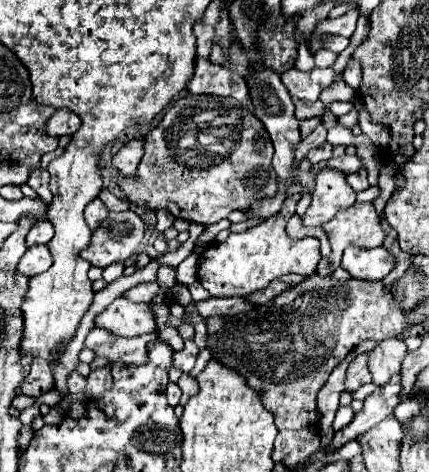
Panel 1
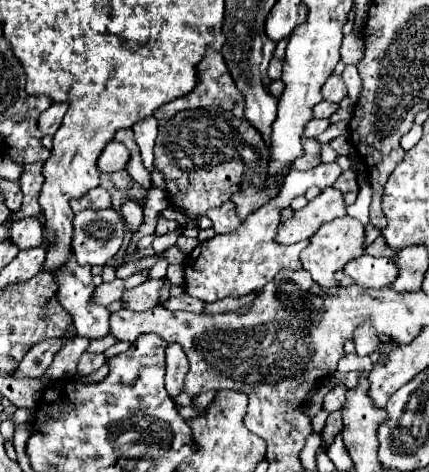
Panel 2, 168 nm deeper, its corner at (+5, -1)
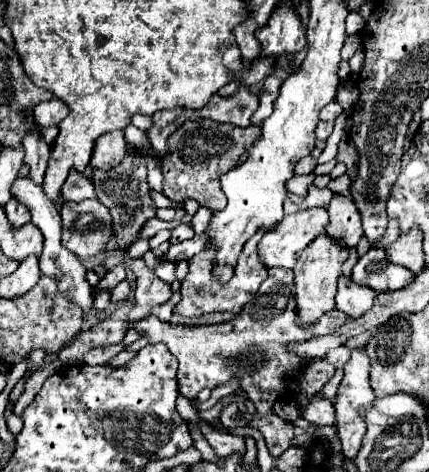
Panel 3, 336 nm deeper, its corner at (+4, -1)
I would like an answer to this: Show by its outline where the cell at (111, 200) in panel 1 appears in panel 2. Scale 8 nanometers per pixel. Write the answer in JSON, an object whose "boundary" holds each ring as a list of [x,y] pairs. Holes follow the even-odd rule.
{"boundary":[[[135,201],[123,203],[121,215],[123,215],[123,219],[127,221],[127,225],[131,227],[131,231],[137,231],[137,227],[139,227],[141,221],[143,221],[143,209],[141,209],[141,205],[137,205]]]}

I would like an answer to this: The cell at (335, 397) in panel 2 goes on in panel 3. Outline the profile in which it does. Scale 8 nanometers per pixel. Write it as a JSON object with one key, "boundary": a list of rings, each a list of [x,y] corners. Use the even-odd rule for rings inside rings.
{"boundary":[[[310,399],[306,409],[300,413],[302,419],[316,425],[334,425],[334,405],[328,399]]]}

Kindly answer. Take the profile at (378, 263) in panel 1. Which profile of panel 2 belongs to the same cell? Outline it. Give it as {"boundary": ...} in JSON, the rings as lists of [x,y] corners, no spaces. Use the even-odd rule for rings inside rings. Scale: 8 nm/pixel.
{"boundary":[[[363,255],[353,261],[349,261],[343,269],[347,277],[353,279],[355,285],[367,287],[367,289],[381,289],[393,283],[397,277],[397,267],[389,257],[373,257]]]}

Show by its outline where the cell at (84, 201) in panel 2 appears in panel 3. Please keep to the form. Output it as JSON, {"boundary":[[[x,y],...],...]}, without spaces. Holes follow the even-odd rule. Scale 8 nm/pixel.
{"boundary":[[[70,171],[66,183],[62,185],[62,197],[66,201],[84,201],[94,195],[94,185],[90,183],[90,179],[86,179],[84,173],[80,171]]]}

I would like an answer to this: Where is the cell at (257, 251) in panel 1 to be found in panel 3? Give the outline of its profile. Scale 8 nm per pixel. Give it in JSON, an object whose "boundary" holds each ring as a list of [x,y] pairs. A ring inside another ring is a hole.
{"boundary":[[[258,231],[252,239],[248,239],[248,243],[242,249],[242,255],[238,257],[238,265],[234,269],[234,277],[230,279],[230,283],[220,285],[218,279],[214,279],[212,275],[212,259],[216,255],[214,249],[204,249],[198,255],[194,255],[188,263],[190,263],[190,273],[186,275],[186,279],[180,285],[180,303],[174,307],[174,313],[180,313],[182,317],[200,317],[206,313],[216,313],[216,311],[230,311],[234,315],[238,315],[242,311],[242,307],[258,293],[260,283],[268,277],[266,267],[262,267],[262,263],[258,261],[258,253],[256,253],[256,245],[262,239],[262,231]]]}

